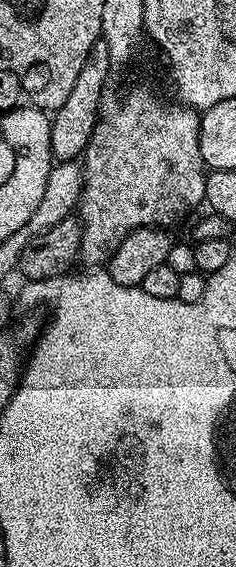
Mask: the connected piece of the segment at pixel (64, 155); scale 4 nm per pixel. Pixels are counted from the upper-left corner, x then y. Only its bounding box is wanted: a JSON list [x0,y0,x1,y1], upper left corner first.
[50,41,112,163]

